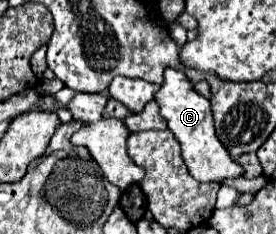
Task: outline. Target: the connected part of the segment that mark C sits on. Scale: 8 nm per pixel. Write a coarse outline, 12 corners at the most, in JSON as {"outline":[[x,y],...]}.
{"outline":[[167,67],[155,93],[197,181],[239,177],[209,99]]}

